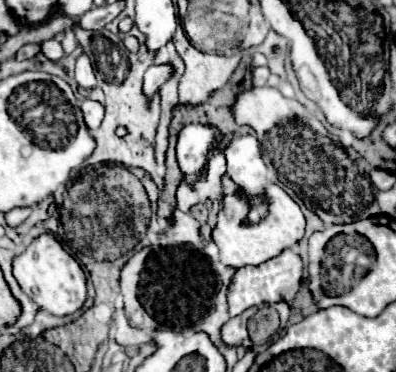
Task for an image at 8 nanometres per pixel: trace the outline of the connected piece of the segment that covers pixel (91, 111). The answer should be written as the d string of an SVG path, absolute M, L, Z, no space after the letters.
M83 100L81 102L81 112L83 112L83 120L85 120L89 130L95 130L103 120L103 106L99 102Z

